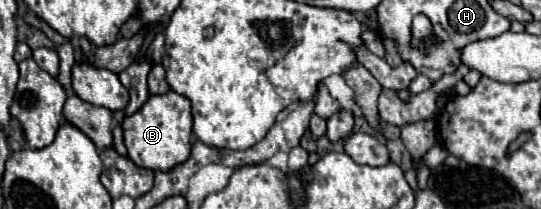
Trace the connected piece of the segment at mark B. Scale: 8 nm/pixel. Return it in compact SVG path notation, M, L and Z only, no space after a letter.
M172 90L162 96L150 96L148 102L134 116L126 116L122 120L124 142L128 148L130 160L140 168L162 170L162 172L174 170L178 164L190 158L192 124L194 124L194 118L192 118L188 98Z

